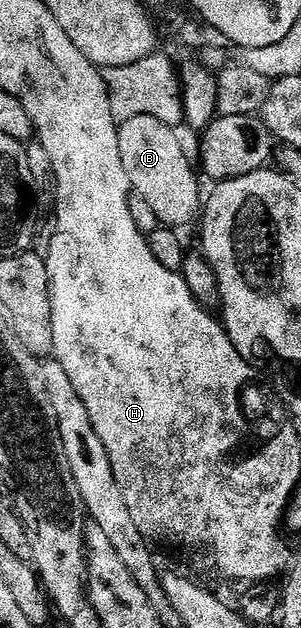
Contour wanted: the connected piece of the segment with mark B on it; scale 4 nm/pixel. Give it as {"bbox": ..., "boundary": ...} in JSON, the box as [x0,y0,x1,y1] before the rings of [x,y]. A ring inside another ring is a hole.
{"bbox":[117,115,203,227],"boundary":[[[135,115],[135,119],[120,122],[117,130],[119,156],[123,159],[123,168],[127,170],[130,190],[143,195],[162,226],[182,227],[193,216],[198,216],[203,205],[203,193],[201,197],[198,170],[195,165],[193,170],[180,139],[173,133],[176,133],[174,126],[159,123],[159,119],[151,115]]]}

